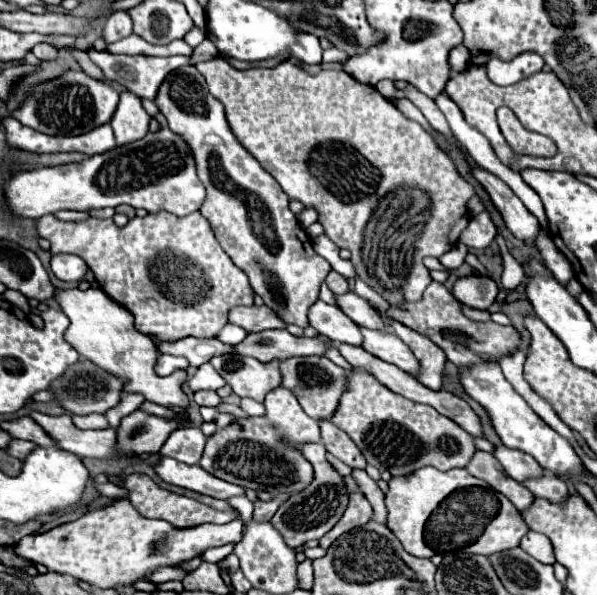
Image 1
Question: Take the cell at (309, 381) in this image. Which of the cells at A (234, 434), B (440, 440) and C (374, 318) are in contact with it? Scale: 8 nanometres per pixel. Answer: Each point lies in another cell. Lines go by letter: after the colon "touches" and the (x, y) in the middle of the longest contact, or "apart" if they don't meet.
A: touches (299, 403)
B: touches (341, 395)
C: apart

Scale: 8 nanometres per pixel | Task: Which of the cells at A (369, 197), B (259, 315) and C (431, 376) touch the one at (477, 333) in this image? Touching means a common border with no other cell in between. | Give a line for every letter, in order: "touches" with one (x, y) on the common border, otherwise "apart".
A: touches (412, 301)
B: apart
C: touches (420, 334)

